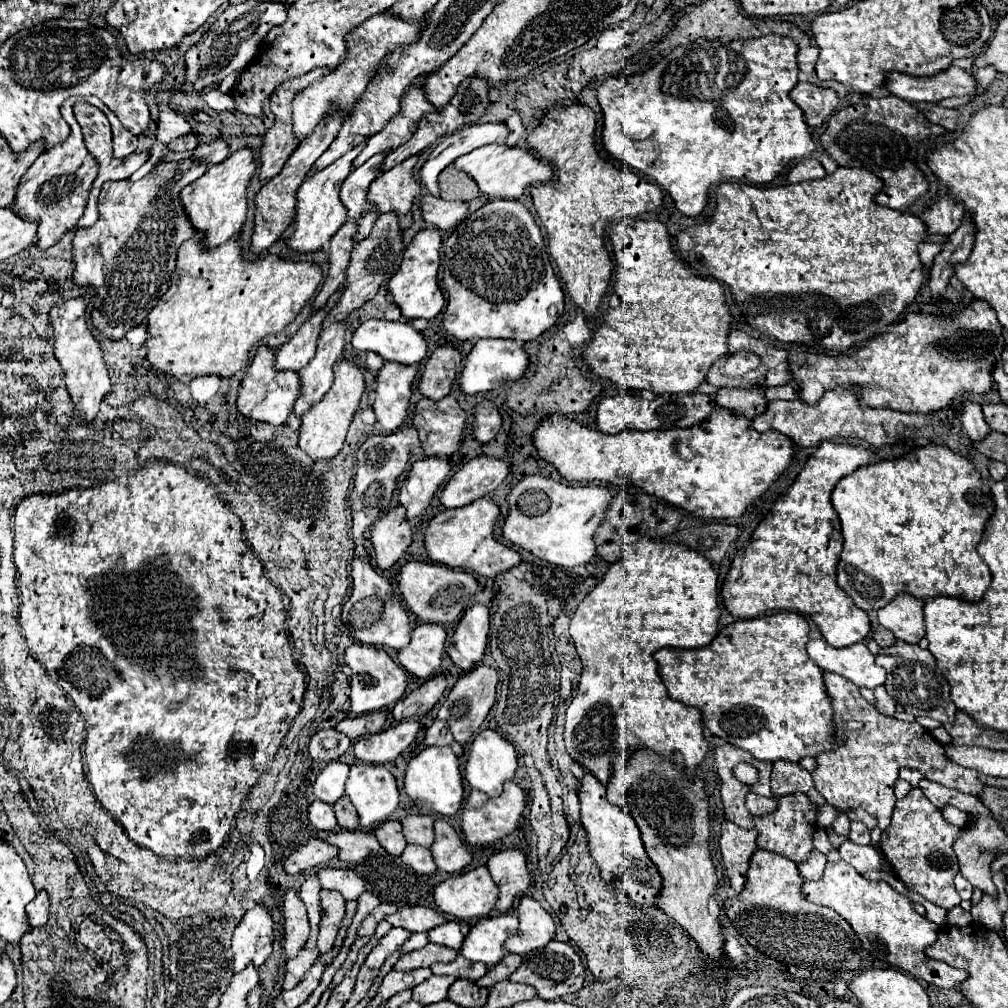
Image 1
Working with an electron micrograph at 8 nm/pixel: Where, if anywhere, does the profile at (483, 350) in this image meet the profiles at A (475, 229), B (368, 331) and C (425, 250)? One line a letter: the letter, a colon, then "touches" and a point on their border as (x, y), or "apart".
A: touches (499, 338)
B: apart
C: apart

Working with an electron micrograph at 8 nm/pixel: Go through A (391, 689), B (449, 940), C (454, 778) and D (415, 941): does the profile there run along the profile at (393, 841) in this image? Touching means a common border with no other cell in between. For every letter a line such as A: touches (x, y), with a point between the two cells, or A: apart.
A: apart
B: apart
C: apart
D: apart

